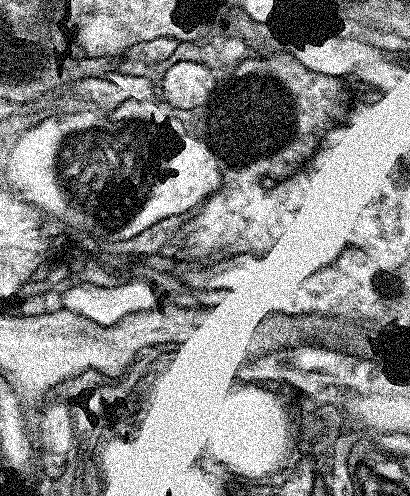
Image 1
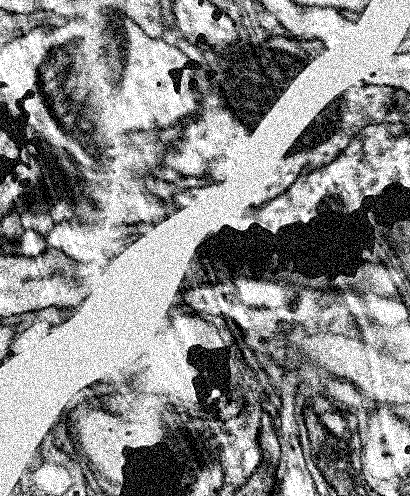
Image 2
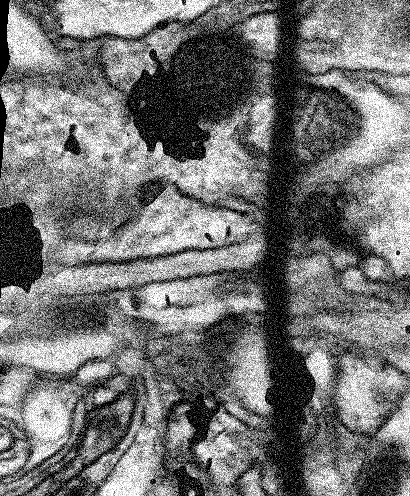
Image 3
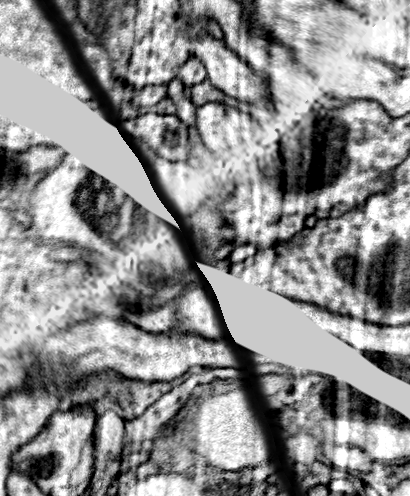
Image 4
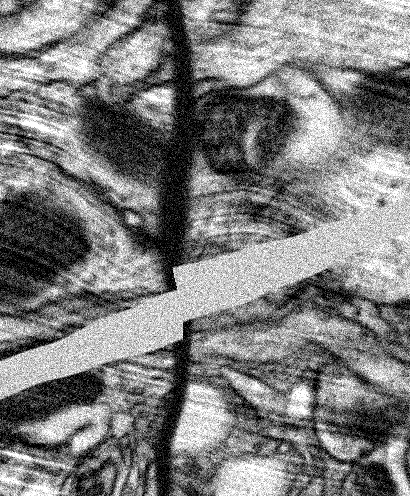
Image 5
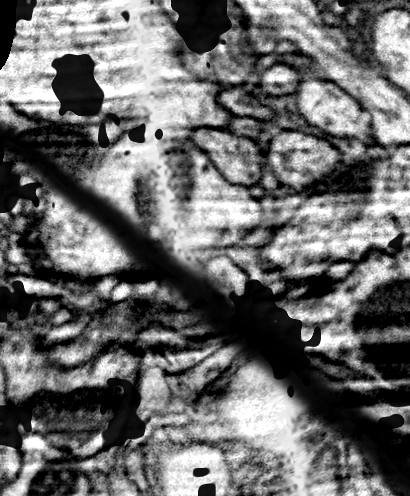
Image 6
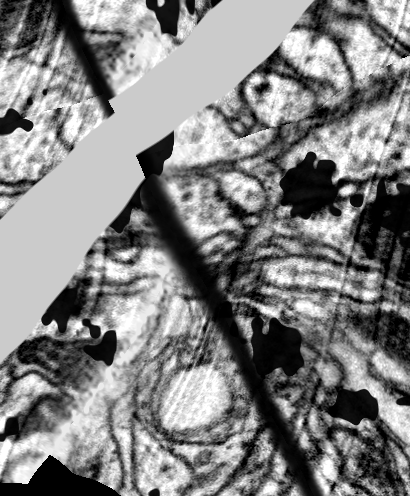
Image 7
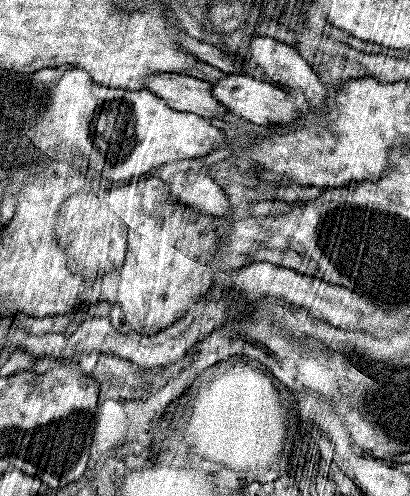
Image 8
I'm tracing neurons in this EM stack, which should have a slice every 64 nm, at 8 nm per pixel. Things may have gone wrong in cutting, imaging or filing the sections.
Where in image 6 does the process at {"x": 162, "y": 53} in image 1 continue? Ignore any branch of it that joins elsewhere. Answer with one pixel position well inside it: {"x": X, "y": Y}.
{"x": 280, "y": 80}

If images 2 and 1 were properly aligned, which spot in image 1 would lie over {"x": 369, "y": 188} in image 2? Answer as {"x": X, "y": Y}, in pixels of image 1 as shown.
{"x": 395, "y": 240}

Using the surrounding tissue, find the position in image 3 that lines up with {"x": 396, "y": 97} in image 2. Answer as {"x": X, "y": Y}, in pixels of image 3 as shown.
{"x": 101, "y": 47}

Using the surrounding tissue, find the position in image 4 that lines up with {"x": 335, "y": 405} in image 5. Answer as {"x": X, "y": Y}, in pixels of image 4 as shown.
{"x": 78, "y": 442}

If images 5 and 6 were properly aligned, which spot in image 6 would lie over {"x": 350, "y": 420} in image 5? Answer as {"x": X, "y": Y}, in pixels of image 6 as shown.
{"x": 89, "y": 411}

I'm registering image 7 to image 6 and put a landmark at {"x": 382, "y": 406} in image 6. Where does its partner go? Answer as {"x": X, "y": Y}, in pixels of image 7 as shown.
{"x": 398, "y": 297}

